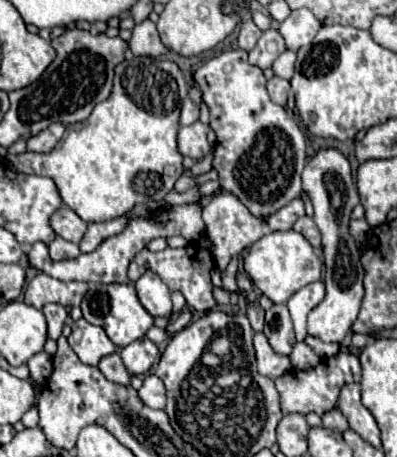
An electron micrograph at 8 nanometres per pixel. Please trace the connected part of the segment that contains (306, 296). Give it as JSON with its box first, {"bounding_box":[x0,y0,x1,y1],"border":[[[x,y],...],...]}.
{"bounding_box":[288,281,325,339],"border":[[[316,281],[306,285],[304,289],[300,289],[298,293],[294,293],[288,299],[288,311],[296,329],[296,337],[304,339],[306,337],[306,317],[310,313],[310,309],[314,309],[318,305],[318,301],[325,296],[325,285],[322,281]]]}

